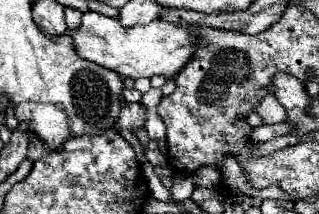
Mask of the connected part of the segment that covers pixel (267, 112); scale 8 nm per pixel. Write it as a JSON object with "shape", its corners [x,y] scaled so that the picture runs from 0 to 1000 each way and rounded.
{"shape":[[[834,453],[803,491],[803,528],[834,565],[834,575],[878,575],[897,565],[897,519],[890,500],[871,481],[865,453]]]}

